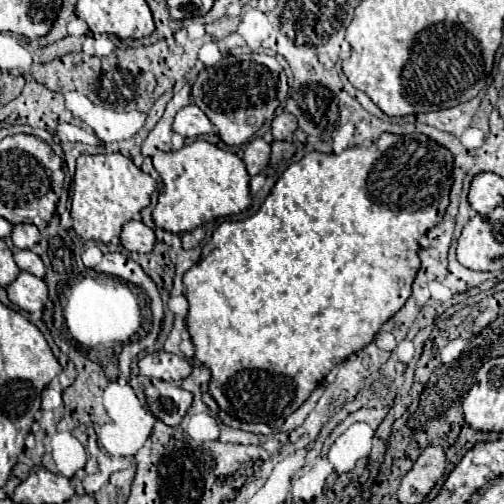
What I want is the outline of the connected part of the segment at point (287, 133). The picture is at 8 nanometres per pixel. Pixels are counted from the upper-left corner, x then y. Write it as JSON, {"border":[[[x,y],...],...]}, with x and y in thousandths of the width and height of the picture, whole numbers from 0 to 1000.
{"border":[[[558,220],[538,244],[542,276],[558,276],[558,280],[573,276],[585,264],[585,256],[589,256],[589,236],[569,220]]]}

